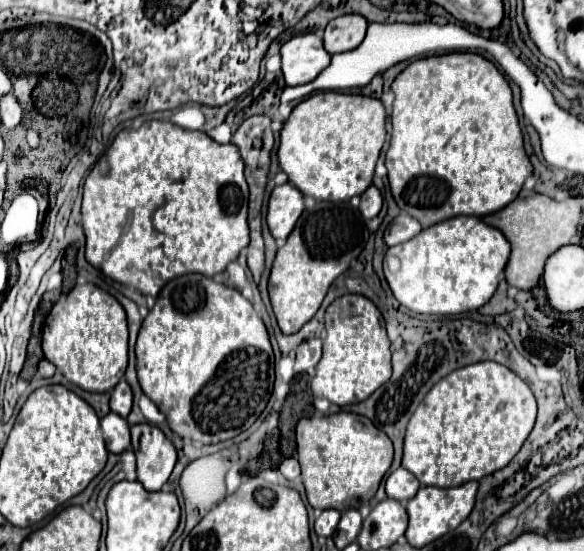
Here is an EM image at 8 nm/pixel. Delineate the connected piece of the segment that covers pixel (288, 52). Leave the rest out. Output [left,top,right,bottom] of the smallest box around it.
[281,33,331,87]

